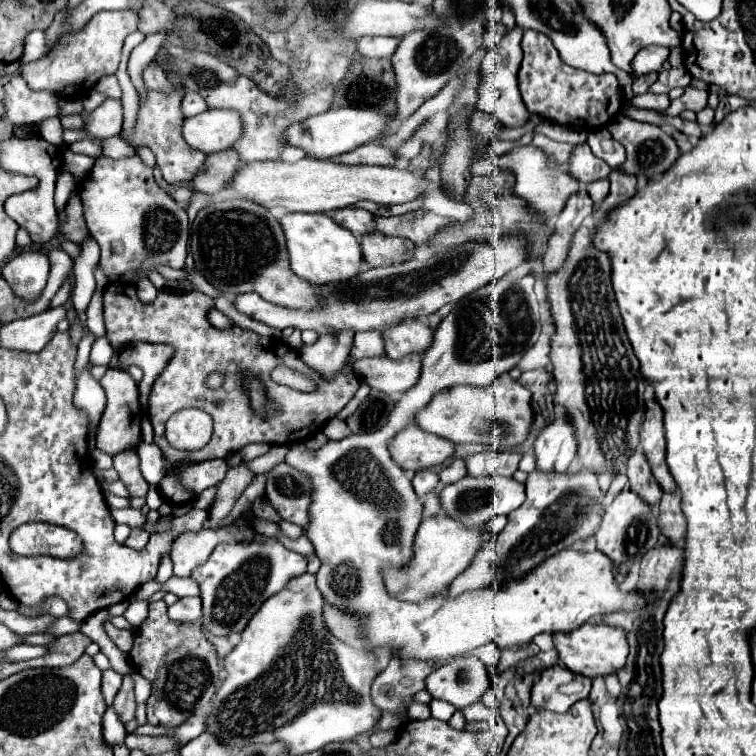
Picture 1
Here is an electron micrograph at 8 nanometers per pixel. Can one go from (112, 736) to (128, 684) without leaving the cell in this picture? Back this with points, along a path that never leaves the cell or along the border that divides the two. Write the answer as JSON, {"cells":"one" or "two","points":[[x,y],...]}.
{"cells":"two","points":[[112,706],[116,709],[117,715],[120,717],[121,723],[124,723],[125,725]]}

